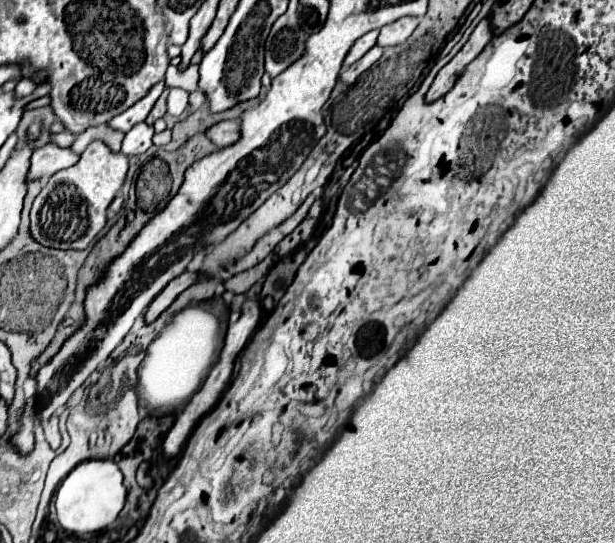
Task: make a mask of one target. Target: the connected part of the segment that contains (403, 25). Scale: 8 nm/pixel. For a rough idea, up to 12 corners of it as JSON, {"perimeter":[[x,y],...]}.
{"perimeter":[[411,16],[381,28],[377,44],[403,44],[417,28]]}

